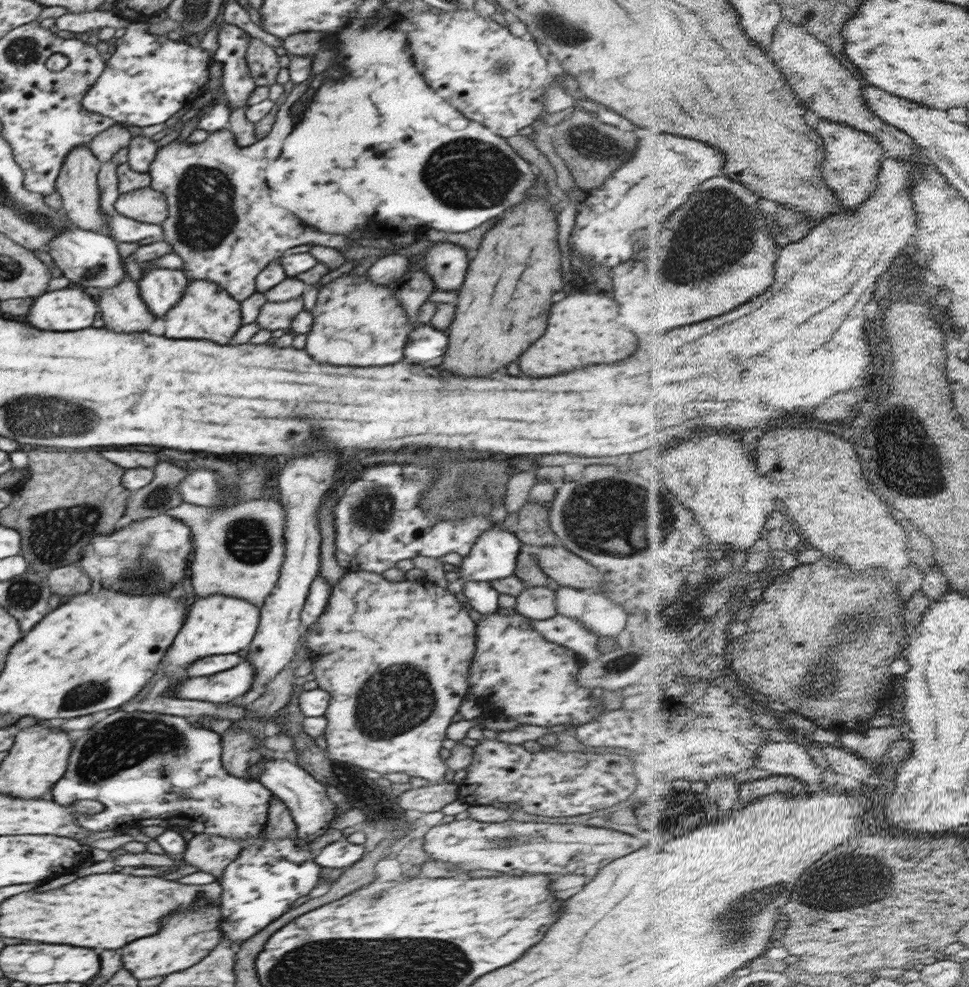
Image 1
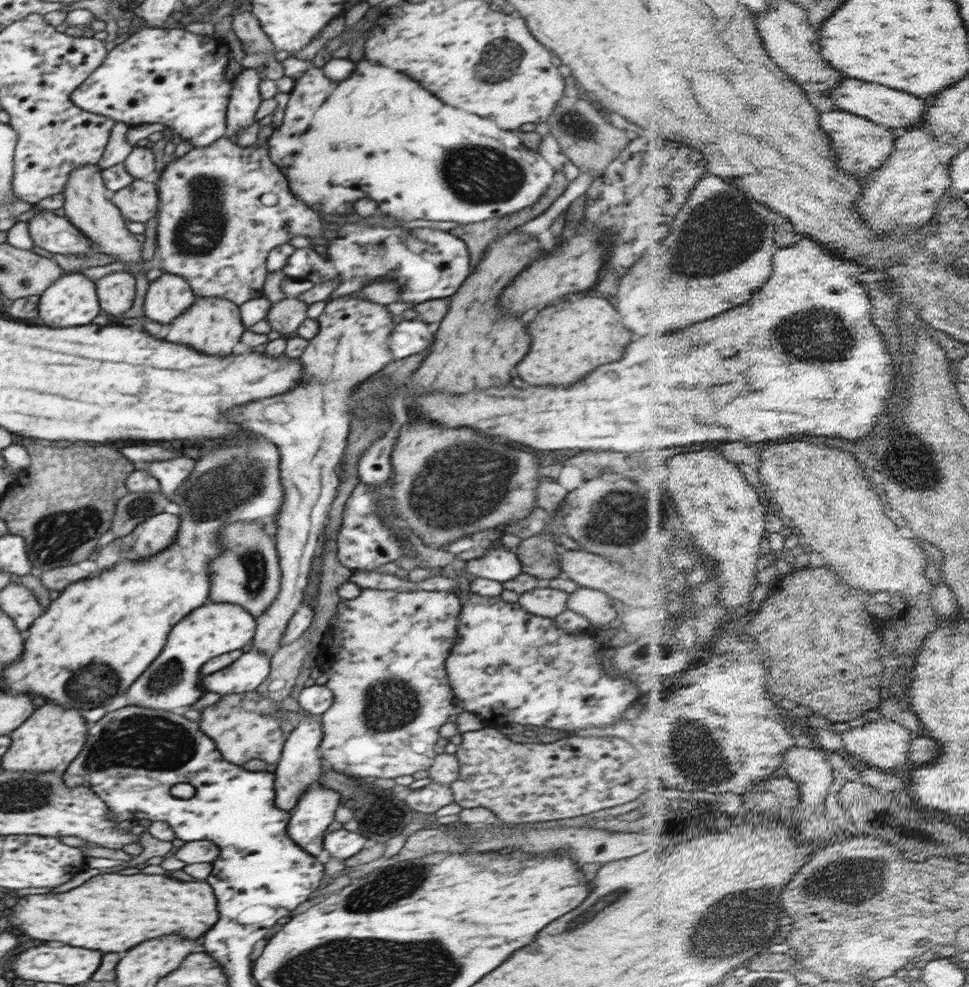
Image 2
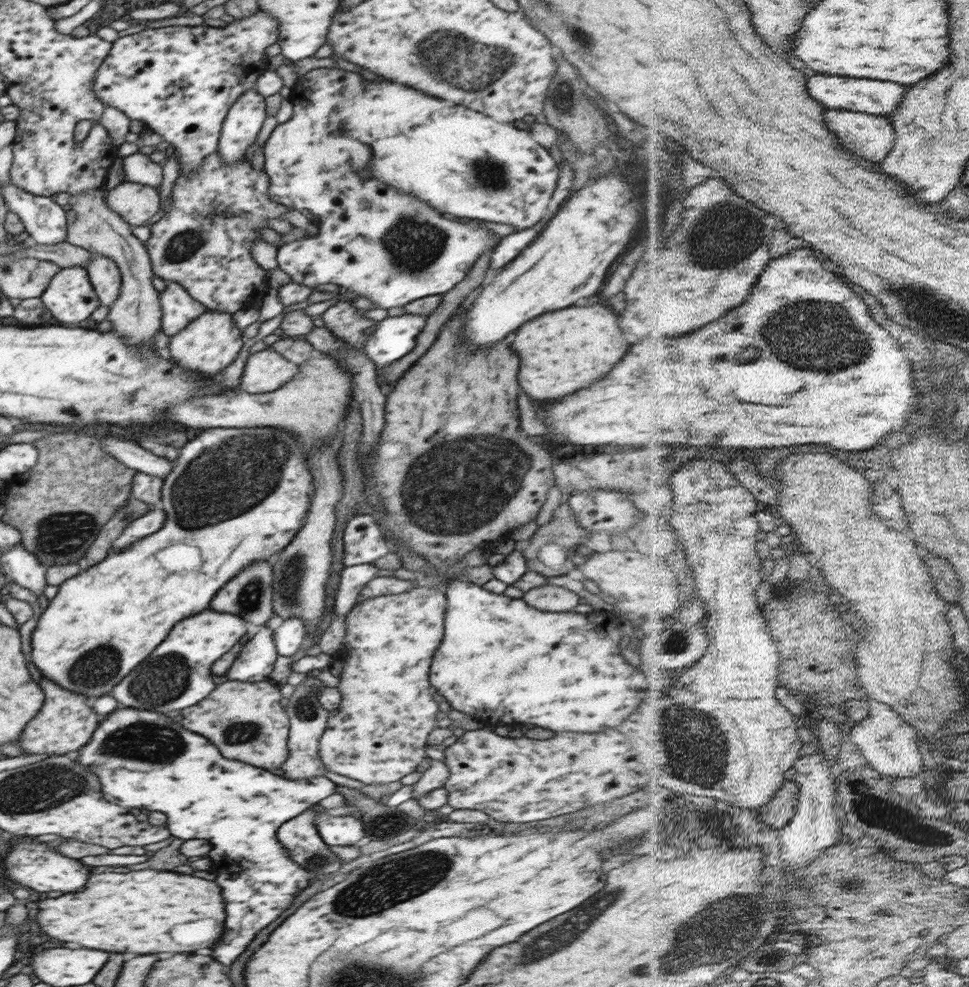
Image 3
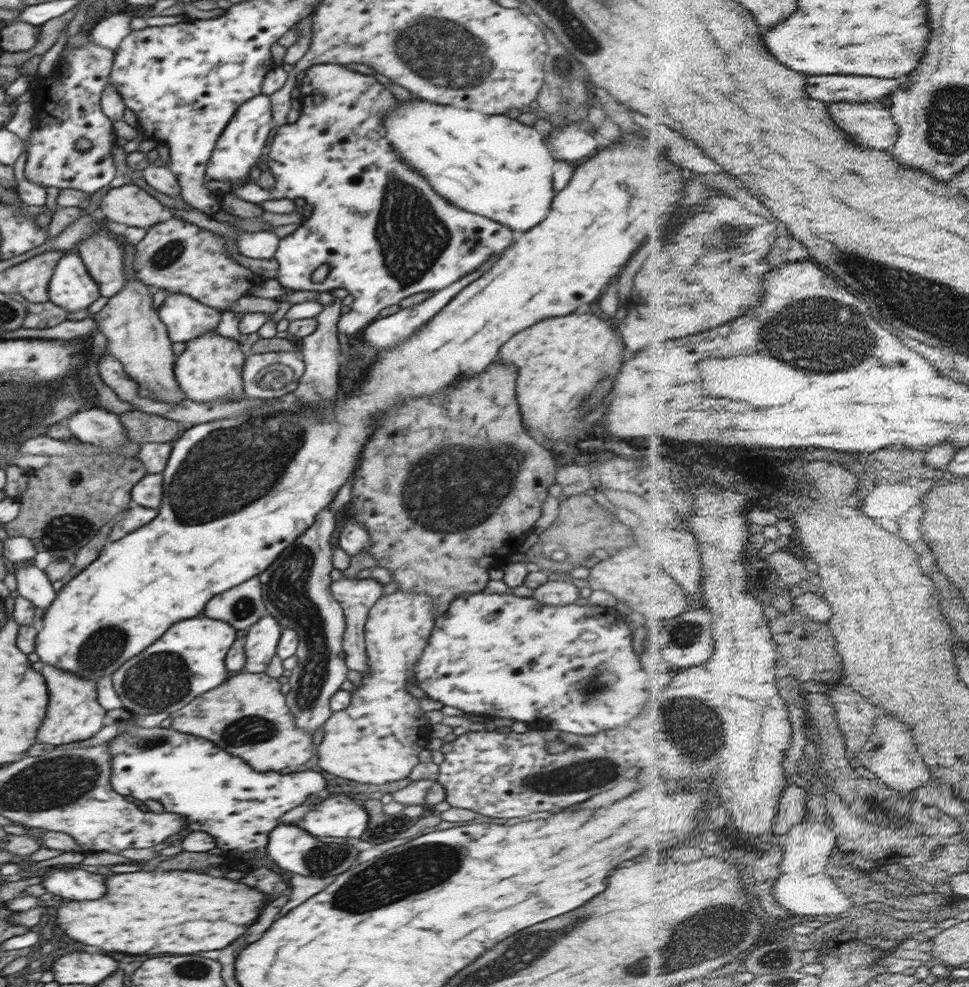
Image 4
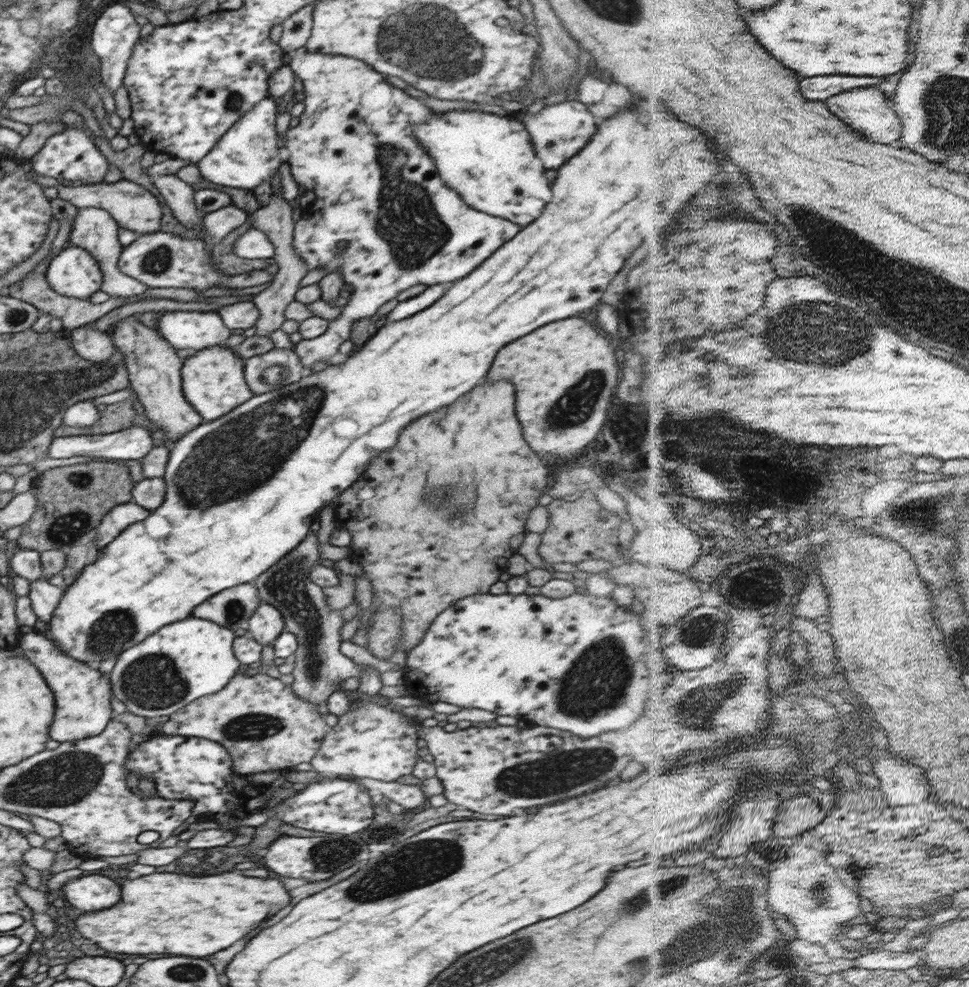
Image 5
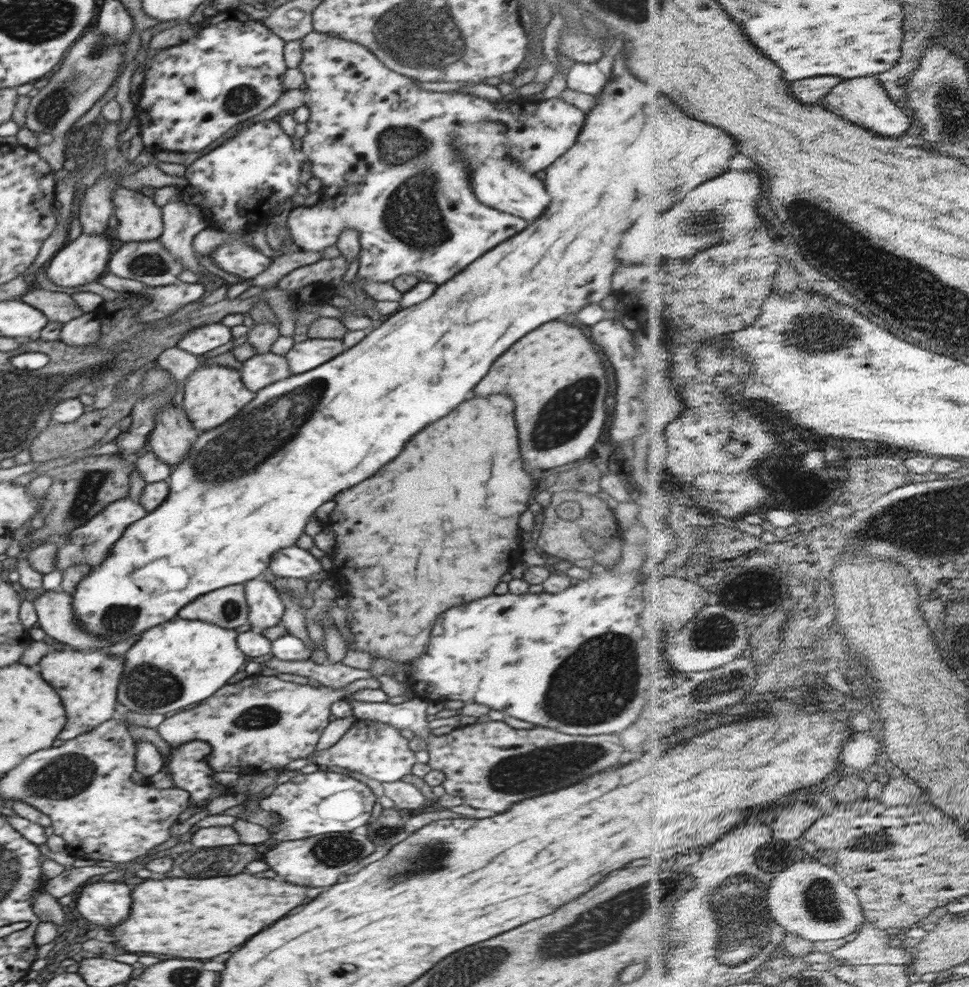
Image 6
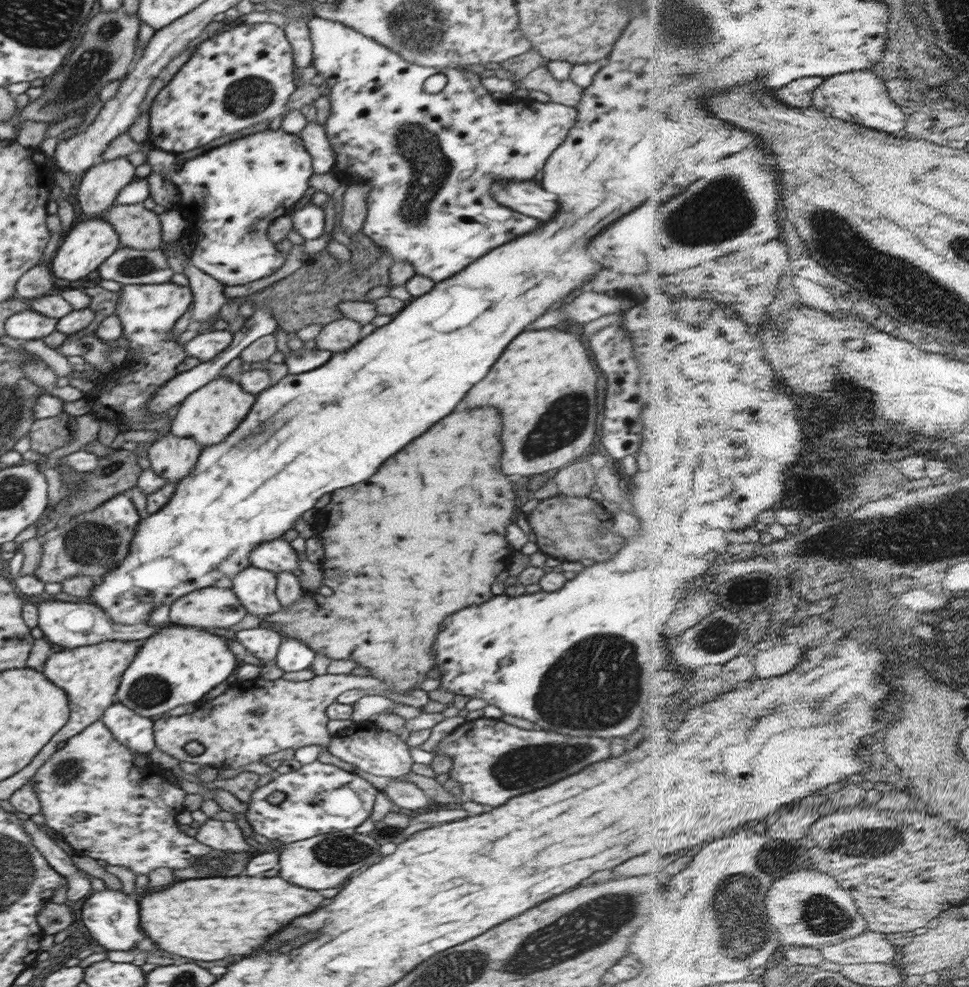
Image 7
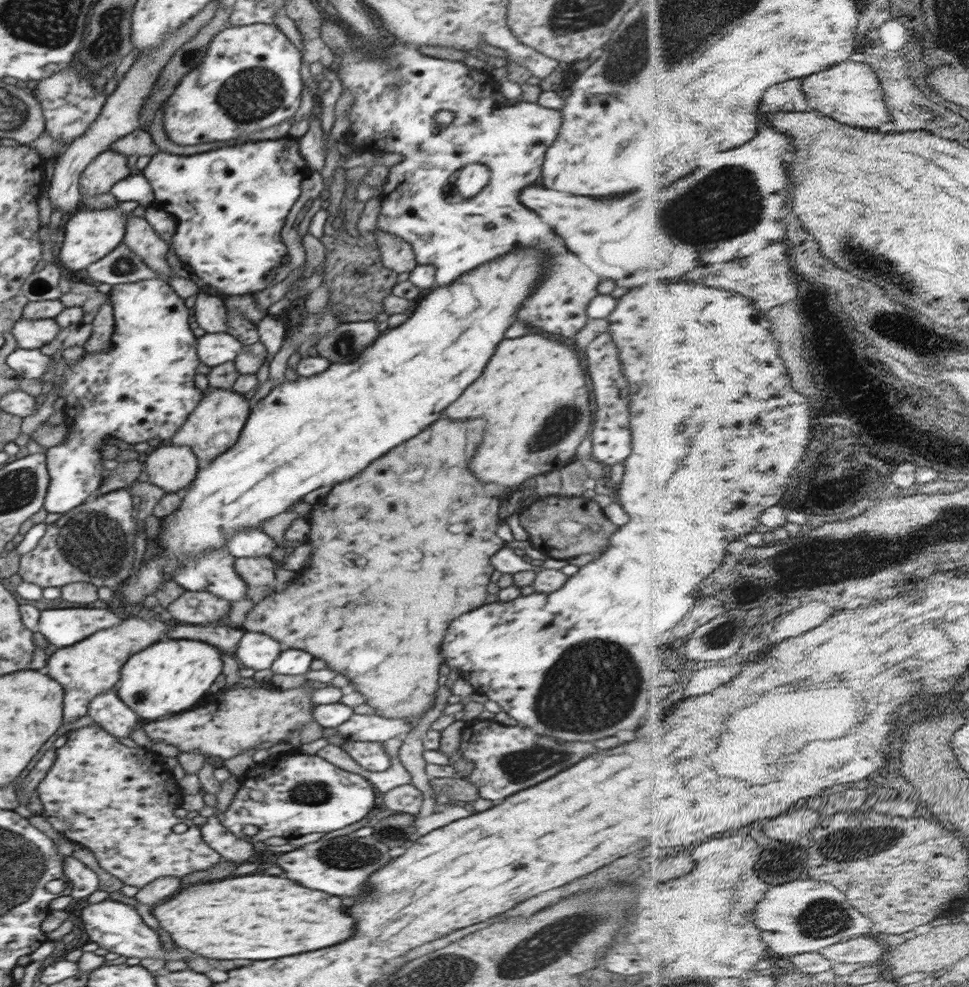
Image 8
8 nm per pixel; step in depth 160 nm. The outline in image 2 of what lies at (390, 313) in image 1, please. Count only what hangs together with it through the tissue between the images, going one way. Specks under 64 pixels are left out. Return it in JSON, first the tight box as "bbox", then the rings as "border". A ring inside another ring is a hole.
{"bbox":[232,293,395,656],"border":[[[356,293],[333,298],[326,304],[326,308],[317,318],[320,324],[318,334],[309,340],[308,346],[299,356],[304,366],[306,380],[290,394],[280,394],[278,398],[264,398],[260,402],[252,402],[242,406],[240,410],[232,410],[232,420],[240,422],[242,428],[252,430],[254,434],[262,434],[270,442],[274,442],[280,450],[280,482],[284,489],[281,509],[276,515],[275,547],[279,556],[281,579],[278,594],[272,604],[255,618],[255,635],[253,636],[253,649],[271,656],[280,646],[288,623],[303,601],[304,589],[308,584],[309,573],[312,571],[313,557],[322,548],[321,539],[323,530],[329,518],[329,509],[334,502],[339,488],[339,475],[336,468],[343,460],[344,446],[350,430],[350,416],[348,402],[350,396],[344,396],[344,390],[350,392],[362,380],[372,376],[374,372],[382,370],[390,364],[392,352],[388,348],[388,336],[392,334],[395,324],[387,305],[370,302],[367,298]]]}

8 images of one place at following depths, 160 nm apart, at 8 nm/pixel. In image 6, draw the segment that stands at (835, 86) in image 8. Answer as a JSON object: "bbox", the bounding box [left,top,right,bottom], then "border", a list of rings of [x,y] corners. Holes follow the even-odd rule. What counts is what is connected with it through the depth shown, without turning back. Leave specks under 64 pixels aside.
{"bbox":[824,78,915,138],"border":[[[878,78],[846,80],[836,90],[832,90],[832,94],[824,100],[824,106],[828,106],[828,110],[836,110],[838,114],[844,114],[852,122],[866,126],[876,134],[898,138],[906,134],[906,130],[910,130],[915,122],[912,122],[911,115],[891,97],[891,94],[888,94],[886,88]]]}

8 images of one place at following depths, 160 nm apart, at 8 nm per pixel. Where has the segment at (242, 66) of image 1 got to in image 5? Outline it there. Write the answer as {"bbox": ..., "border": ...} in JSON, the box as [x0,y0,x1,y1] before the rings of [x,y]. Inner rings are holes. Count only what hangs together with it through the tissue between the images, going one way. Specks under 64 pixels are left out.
{"bbox":[197,96,284,192],"border":[[[272,96],[255,104],[243,117],[219,138],[212,150],[197,162],[198,170],[204,180],[230,188],[244,188],[253,192],[262,182],[270,182],[272,174],[279,172],[284,161],[283,146],[276,132],[275,120],[277,106]]]}

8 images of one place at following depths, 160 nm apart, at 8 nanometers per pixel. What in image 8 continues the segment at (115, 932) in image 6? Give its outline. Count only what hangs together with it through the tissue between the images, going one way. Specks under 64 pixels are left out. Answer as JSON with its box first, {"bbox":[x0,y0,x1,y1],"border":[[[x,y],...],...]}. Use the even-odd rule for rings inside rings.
{"bbox":[152,876,354,960],"border":[[[238,876],[210,884],[196,884],[180,890],[164,904],[152,910],[160,926],[172,936],[178,948],[186,948],[204,958],[216,960],[270,960],[302,954],[332,946],[354,934],[354,922],[340,908],[340,898],[308,890],[288,878],[278,876]]]}

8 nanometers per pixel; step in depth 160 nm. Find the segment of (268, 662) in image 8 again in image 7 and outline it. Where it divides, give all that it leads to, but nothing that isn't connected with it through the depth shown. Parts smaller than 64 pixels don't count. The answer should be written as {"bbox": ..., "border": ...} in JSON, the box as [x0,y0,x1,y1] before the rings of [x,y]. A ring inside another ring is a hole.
{"bbox":[236,626,283,664],"border":[[[260,626],[236,632],[236,639],[254,658],[259,658],[268,664],[277,655],[283,636],[278,631]]]}

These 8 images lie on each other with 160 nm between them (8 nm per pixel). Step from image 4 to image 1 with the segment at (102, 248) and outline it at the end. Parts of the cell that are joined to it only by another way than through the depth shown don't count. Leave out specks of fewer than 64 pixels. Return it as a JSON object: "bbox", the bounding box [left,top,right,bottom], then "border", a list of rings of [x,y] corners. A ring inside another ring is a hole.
{"bbox":[97,273,154,332],"border":[[[127,273],[121,284],[101,290],[97,308],[104,326],[112,332],[148,332],[154,316],[140,296],[139,286]]]}

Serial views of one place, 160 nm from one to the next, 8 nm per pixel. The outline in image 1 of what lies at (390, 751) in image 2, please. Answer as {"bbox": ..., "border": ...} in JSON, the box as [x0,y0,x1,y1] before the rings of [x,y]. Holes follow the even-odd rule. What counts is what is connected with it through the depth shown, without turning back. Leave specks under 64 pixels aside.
{"bbox":[302,571,476,784],"border":[[[368,571],[347,572],[340,580],[331,588],[331,597],[327,602],[328,606],[325,611],[313,622],[308,628],[304,628],[302,633],[305,646],[309,648],[309,652],[313,652],[314,668],[313,674],[316,677],[320,689],[330,693],[331,699],[325,712],[328,721],[325,730],[325,738],[327,742],[327,756],[331,759],[347,762],[350,765],[360,767],[362,769],[373,770],[382,774],[390,774],[390,772],[405,772],[416,778],[425,778],[430,782],[442,784],[445,782],[447,764],[440,757],[440,748],[442,742],[446,740],[447,728],[452,723],[452,718],[458,714],[458,708],[462,704],[462,698],[469,692],[468,666],[470,660],[474,658],[476,652],[476,623],[468,615],[469,609],[466,604],[462,604],[454,597],[452,593],[446,589],[436,585],[431,580],[423,578],[416,581],[400,581],[390,582],[384,578],[382,574],[376,574]]]}

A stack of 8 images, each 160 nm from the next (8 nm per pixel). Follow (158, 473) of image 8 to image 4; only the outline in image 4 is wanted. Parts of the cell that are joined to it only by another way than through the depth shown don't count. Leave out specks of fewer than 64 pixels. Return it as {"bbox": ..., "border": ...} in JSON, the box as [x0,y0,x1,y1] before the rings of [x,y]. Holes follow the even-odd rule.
{"bbox":[94,235,184,404],"border":[[[124,235],[117,236],[123,246],[126,282],[124,288],[108,299],[105,307],[94,314],[99,332],[106,336],[106,352],[116,357],[124,370],[139,384],[140,388],[150,390],[150,398],[164,404],[184,402],[179,384],[173,371],[175,365],[172,341],[167,326],[160,320],[157,309],[152,303],[153,288],[144,284],[135,271],[135,248],[125,241]]]}

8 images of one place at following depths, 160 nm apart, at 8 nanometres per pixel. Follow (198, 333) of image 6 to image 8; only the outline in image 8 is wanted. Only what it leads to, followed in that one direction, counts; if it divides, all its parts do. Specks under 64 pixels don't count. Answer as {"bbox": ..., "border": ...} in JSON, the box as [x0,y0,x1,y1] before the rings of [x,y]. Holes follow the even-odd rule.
{"bbox":[197,332,243,366],"border":[[[226,332],[206,333],[197,338],[197,355],[206,366],[224,365],[233,362],[243,344]]]}

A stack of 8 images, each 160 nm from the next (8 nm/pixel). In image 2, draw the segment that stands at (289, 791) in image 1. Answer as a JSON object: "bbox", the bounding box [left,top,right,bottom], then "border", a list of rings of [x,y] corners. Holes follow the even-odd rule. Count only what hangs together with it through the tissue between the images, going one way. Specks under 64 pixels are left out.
{"bbox":[287,785,340,863],"border":[[[319,785],[307,788],[301,796],[300,802],[291,810],[287,834],[308,854],[327,863],[330,856],[323,847],[324,836],[335,819],[340,795],[334,789]]]}

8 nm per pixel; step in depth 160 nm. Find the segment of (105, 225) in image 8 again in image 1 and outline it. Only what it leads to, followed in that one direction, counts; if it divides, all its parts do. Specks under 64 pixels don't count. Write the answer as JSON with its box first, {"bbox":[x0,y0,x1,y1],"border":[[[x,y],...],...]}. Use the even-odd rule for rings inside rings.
{"bbox":[28,288,99,332],"border":[[[78,288],[48,291],[48,294],[36,298],[28,312],[28,322],[34,328],[56,332],[82,330],[92,326],[99,309],[96,301]]]}

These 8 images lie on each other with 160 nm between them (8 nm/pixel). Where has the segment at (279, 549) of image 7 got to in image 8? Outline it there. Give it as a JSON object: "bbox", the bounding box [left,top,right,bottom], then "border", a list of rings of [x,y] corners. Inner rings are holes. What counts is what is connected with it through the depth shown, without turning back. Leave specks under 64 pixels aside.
{"bbox":[226,527,276,559],"border":[[[250,527],[236,531],[226,543],[226,550],[236,559],[244,556],[248,558],[270,556],[276,547],[274,540],[261,529],[250,529]]]}

